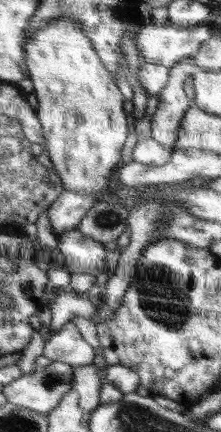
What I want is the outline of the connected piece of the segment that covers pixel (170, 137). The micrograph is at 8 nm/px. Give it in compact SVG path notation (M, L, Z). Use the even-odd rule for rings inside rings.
M192 57L170 68L167 84L159 93L158 109L151 121L151 138L160 145L172 148L175 144L178 127L182 125L186 111L191 109L190 99L184 92L184 83L197 69L197 63Z

